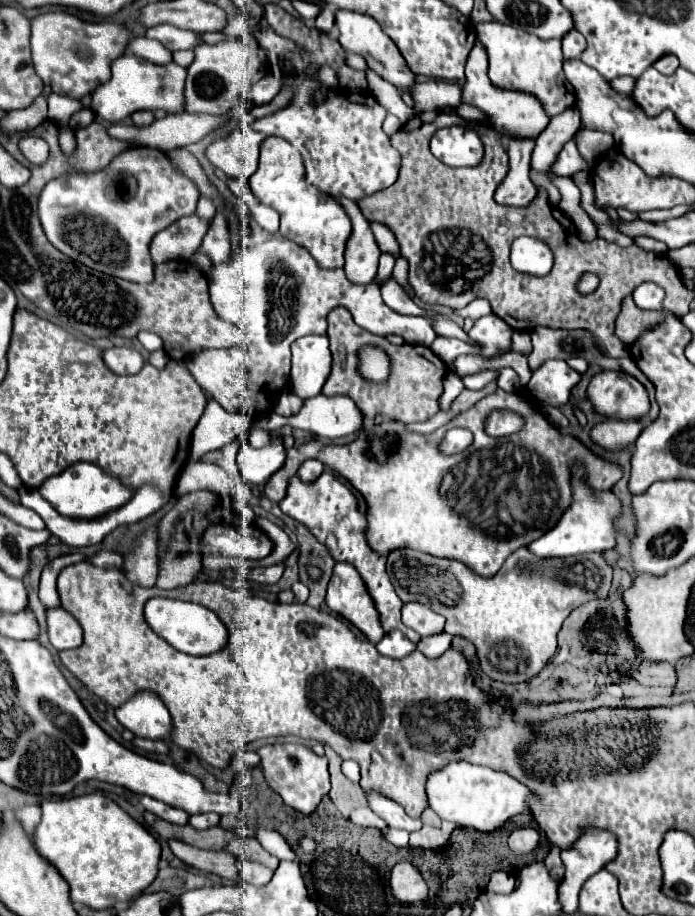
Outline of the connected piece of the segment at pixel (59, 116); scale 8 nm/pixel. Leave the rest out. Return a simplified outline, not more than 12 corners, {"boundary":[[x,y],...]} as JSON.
{"boundary":[[67,94],[49,96],[49,118],[67,126],[83,110],[83,102]]}

